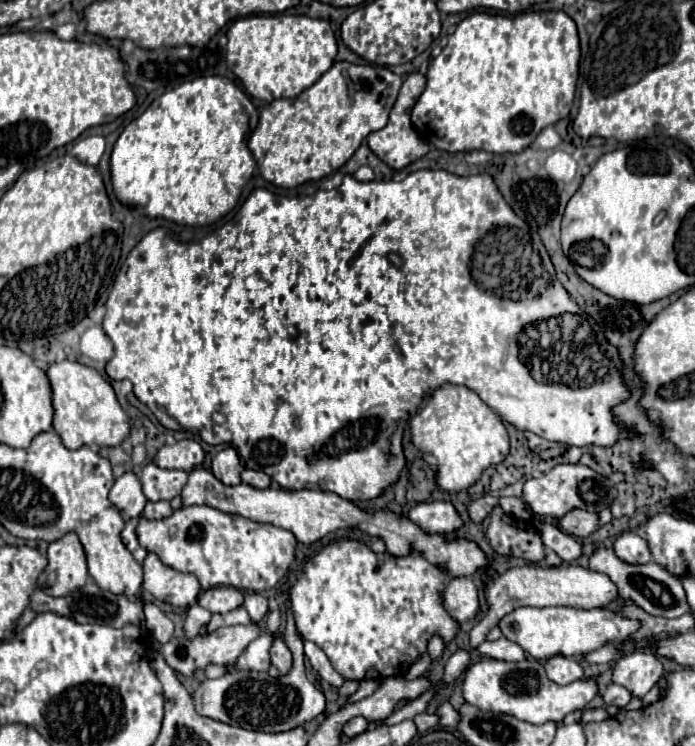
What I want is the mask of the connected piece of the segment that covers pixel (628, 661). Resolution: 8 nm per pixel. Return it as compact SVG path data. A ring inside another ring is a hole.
M632 651L616 661L612 681L626 687L634 697L644 697L662 675L664 667L654 653Z

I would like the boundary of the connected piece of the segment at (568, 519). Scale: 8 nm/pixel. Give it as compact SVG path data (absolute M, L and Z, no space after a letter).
M574 509L574 511L568 511L558 523L560 523L560 529L566 531L568 535L586 537L592 531L596 531L598 517L596 517L596 513L588 513L588 511L582 511L582 509Z

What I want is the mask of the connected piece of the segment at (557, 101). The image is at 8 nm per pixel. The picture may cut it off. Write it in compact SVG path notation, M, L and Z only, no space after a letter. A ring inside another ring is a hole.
M530 11L530 13L520 13L520 15L490 15L490 13L472 13L468 15L458 27L456 31L448 37L448 45L442 49L442 53L432 59L428 73L426 73L426 89L420 95L420 99L416 101L414 109L412 109L412 123L414 129L418 131L418 135L426 141L432 143L436 149L442 151L474 151L474 149L484 149L490 153L520 153L522 149L526 149L536 137L538 133L548 127L554 125L556 121L568 117L572 101L574 101L574 93L576 93L576 81L578 81L578 63L580 63L580 43L578 43L578 31L576 31L576 23L564 13L564 11Z

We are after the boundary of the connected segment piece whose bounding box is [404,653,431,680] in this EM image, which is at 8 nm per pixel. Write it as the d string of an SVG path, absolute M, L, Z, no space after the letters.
M424 654L419 660L413 663L410 666L410 669L406 671L405 678L408 680L415 679L416 677L421 676L425 671L431 667L431 662L429 654Z

